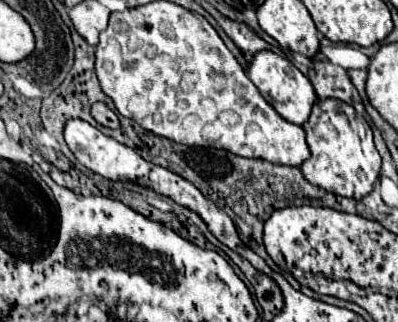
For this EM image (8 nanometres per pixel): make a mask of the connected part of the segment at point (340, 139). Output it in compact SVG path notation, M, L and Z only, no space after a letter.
M319 100L303 124L307 132L307 144L311 148L311 158L301 164L303 176L327 192L363 200L379 178L381 156L373 144L371 126L363 116L357 116L355 108L343 104L341 100Z

